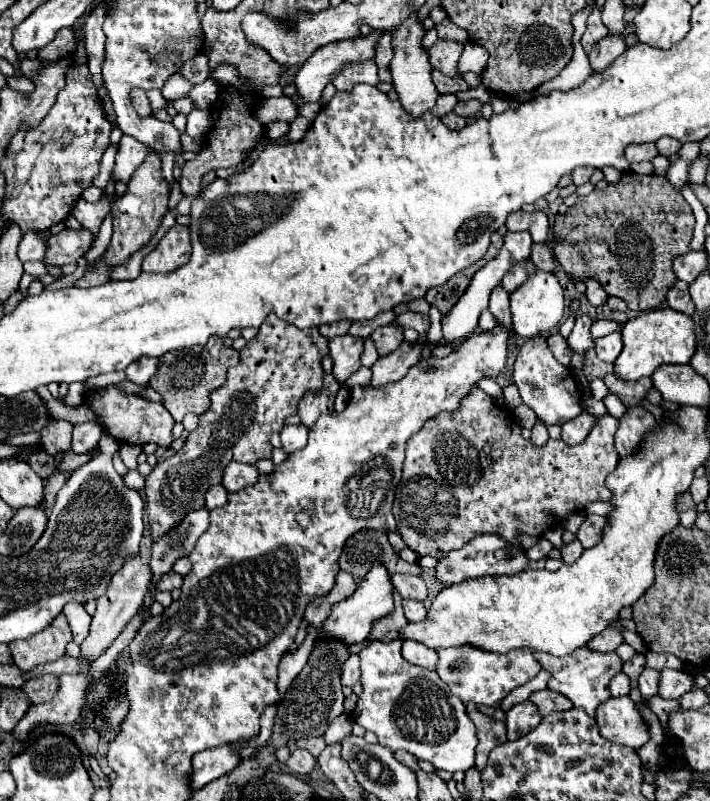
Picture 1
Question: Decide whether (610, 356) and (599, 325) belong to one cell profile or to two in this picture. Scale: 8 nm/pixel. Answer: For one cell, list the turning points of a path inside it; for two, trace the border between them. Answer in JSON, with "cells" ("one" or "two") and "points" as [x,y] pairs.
{"cells":"two","points":[[595,341],[598,338],[611,334],[612,332],[620,331]]}

